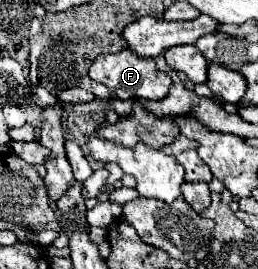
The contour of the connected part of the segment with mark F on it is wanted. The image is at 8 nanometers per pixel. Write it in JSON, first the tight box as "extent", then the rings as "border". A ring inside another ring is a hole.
{"extent":[88,50,172,100],"border":[[[122,50],[116,54],[102,54],[94,60],[94,64],[90,66],[88,76],[100,84],[106,84],[110,88],[110,92],[118,98],[118,100],[128,100],[128,98],[146,98],[146,100],[162,100],[170,86],[172,80],[168,74],[160,72],[154,58],[142,58],[132,50]]]}

